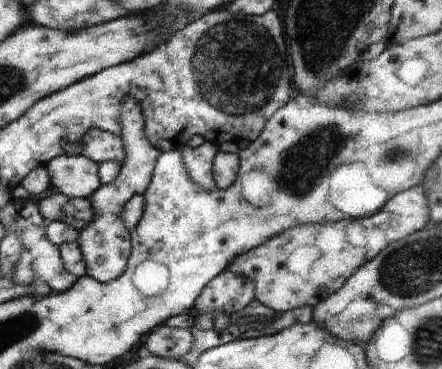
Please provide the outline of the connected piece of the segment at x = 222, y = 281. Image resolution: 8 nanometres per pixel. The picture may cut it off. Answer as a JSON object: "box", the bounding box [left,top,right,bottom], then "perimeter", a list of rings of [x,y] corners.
{"box":[195,270,255,314],"perimeter":[[[223,270],[202,289],[196,299],[195,314],[226,313],[244,310],[255,299],[255,284],[243,274],[237,275],[234,271]]]}

